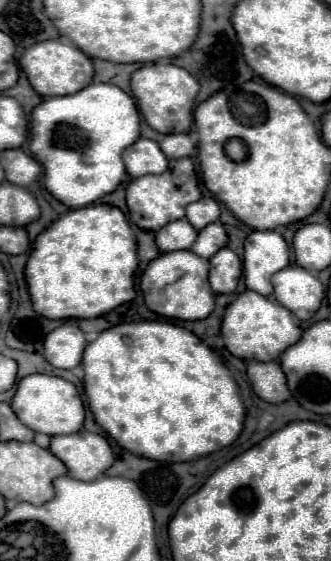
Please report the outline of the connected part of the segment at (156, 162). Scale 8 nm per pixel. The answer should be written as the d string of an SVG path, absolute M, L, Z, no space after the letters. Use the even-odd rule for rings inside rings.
M140 138L124 150L124 164L132 178L140 178L146 174L164 172L164 168L168 168L168 158L154 140Z

